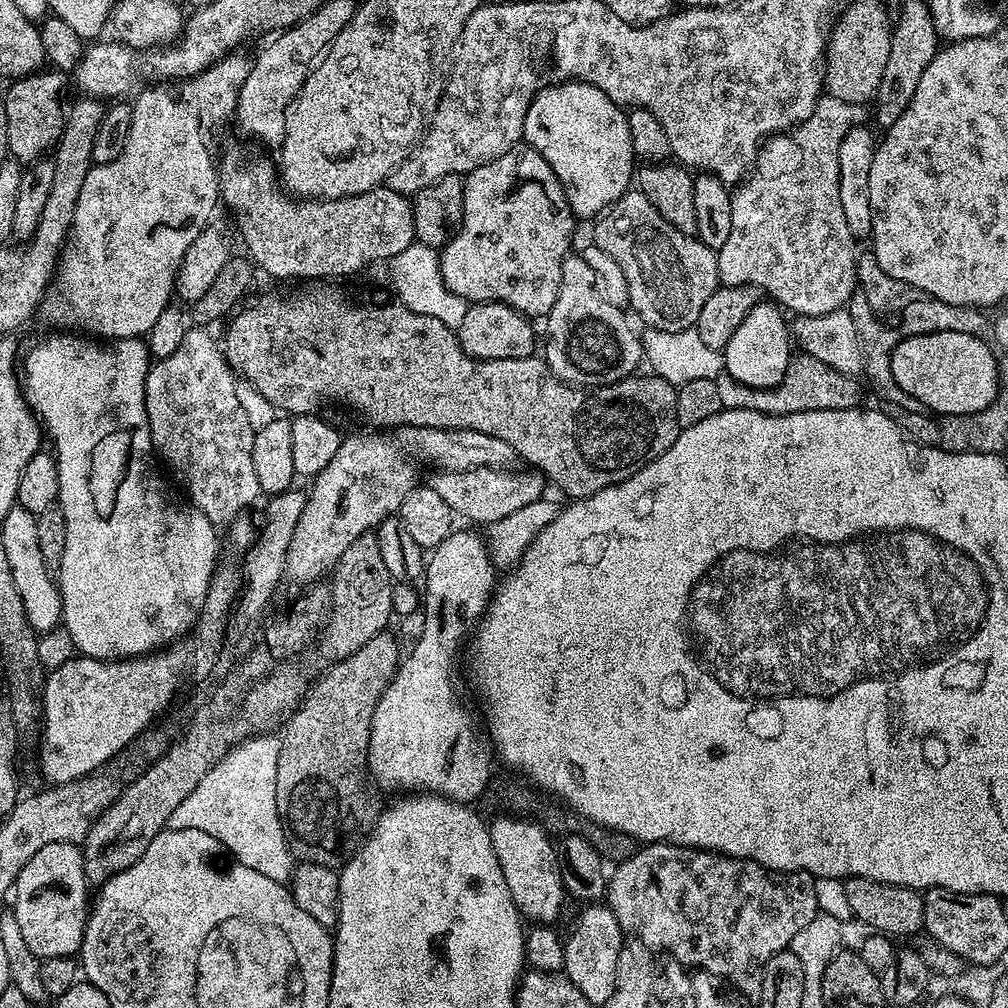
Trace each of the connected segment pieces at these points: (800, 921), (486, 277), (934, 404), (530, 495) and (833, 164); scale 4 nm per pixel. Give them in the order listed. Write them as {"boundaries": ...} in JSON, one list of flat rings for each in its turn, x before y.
{"boundaries":[[[650,844,641,847,641,852,633,854,629,860,624,860,616,869,611,869,608,876,608,891,606,903,608,909,618,918,620,928,625,934,631,934,640,943,653,950,665,948,667,955,692,970,709,972,713,978,721,981,729,980,744,996,759,997,762,990,762,974,766,962,774,958,774,954,785,951,791,940,800,930,809,925,810,920,820,911,818,898,814,898,814,878,808,872,772,872,761,864,756,864,742,856,723,856,721,852,707,852,704,848,683,848,677,844]],[[517,146,511,148,506,154,494,158,494,162,486,162,486,166,478,166,472,172,467,173,463,177,463,181,464,213,462,214,462,226,456,231,451,242,439,249,440,269,448,290,469,302,505,304,529,318,547,317,548,312,554,306,554,298,558,298,558,286,562,282,562,262,570,254,571,248,568,247,572,244,572,231,578,224,577,216,570,210,570,206,566,202,566,194,562,190,562,182,558,182,558,174,554,174,554,170,550,170,550,162,546,162,546,158,542,158,542,154,538,154,538,150,527,146]],[[935,332,934,334,922,334,921,336,904,336,897,339,896,349,890,354,890,370,894,374,894,382,898,382,898,386,902,390,906,390,906,394,910,394,914,398,918,398,918,402,925,409,936,412,937,417,957,416,958,414,974,414,981,412,987,408,991,408,997,396,1001,395,1000,388,1000,372,996,369,996,356,992,353,993,345,981,339,979,335,970,335,965,332]],[[475,468,465,472,440,470,430,480,430,487,444,499,446,506,450,506,457,517,465,516,476,524,489,526,545,495,546,480,541,473,535,470,520,471,511,468]],[[825,95,816,101,816,108,795,128,781,132,777,135,768,137,760,145,760,152,756,155,756,163,750,175,731,193,732,205,730,206,730,235,727,236,726,242,716,252,716,261,718,262,718,274,720,275,720,284,725,288,730,286,754,286,759,288,761,293,768,292,773,301,781,309,787,310,796,316,817,316,818,314,830,314,834,310,844,308,848,299,858,291,856,283,856,261,858,251,856,252,857,241,850,234,850,226,846,226,846,218,842,215,842,198,838,198,838,146,842,146,842,138,854,127,863,125,865,105,851,104,842,102,838,98]]]}

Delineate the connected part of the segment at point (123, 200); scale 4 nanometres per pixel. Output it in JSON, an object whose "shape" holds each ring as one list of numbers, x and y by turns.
{"shape":[[237,50,232,55,222,58,214,66,210,66,202,74,183,81,177,87,180,88,177,92,171,92,168,89,171,87,168,86,152,86,156,88,146,89,137,100,131,101,130,134,126,134,126,146,122,150,122,154,118,154,118,158,114,158,114,162,97,164,92,167,90,174,86,174,86,183,82,186,82,194,78,194,78,202,72,219,72,230,68,234,68,239,54,268,54,288,57,288,57,292,53,291,51,293,52,301,50,301,51,296,47,301,54,319,61,320,64,324,77,324,78,327,85,328,85,330,80,330,96,338,135,340,147,337,147,332,163,318,164,311,168,308,168,299,173,299,176,275,190,242,194,242,194,238,198,238,200,231,213,223,212,215,216,212,216,204,221,203,220,173,217,157,212,157,212,135,227,120,229,123,233,119,236,111,236,99,242,90,242,82,246,82,246,74,250,74,252,69,252,60,249,57,244,57,242,53,243,51]]}

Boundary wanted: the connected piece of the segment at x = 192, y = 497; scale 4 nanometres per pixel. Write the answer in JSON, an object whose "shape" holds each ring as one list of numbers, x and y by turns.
{"shape":[[192,326,188,333,176,344,176,349,169,356,153,363,148,369,144,402,146,418,150,422,153,449,159,459,169,464,180,475,184,483,187,499,210,522,217,526,227,526,241,515,256,496,261,495,258,478,254,471,254,438,256,432,250,426,242,405,238,402,236,382,237,373,224,357,221,341,211,336,203,327]]}

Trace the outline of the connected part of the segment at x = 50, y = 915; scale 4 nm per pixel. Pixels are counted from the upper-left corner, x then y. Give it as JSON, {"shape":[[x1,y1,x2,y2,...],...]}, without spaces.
{"shape":[[54,842,50,846,42,846,26,866,18,874,14,885,14,897,16,896,16,921,22,930,22,939,26,946,38,958,58,958,59,956,75,957,82,946,84,927,88,925,88,913,90,911,90,885,84,877,84,853,77,845,66,842]]}

